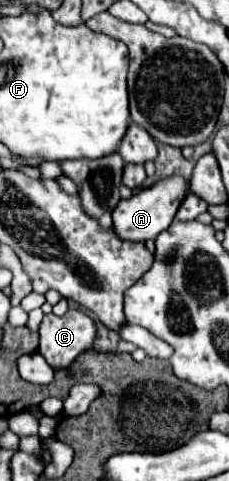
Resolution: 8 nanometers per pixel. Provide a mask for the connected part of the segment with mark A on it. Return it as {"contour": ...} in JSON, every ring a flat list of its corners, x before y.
{"contour":[[171,176,171,178,159,180,151,188,139,190,129,200,121,200,117,208,111,212,115,234,121,240,129,240,129,242,145,242,145,240,157,238,157,234,167,230,169,224,173,222,177,206,181,204,181,198,185,198,187,192,189,192,189,184,179,176]]}

